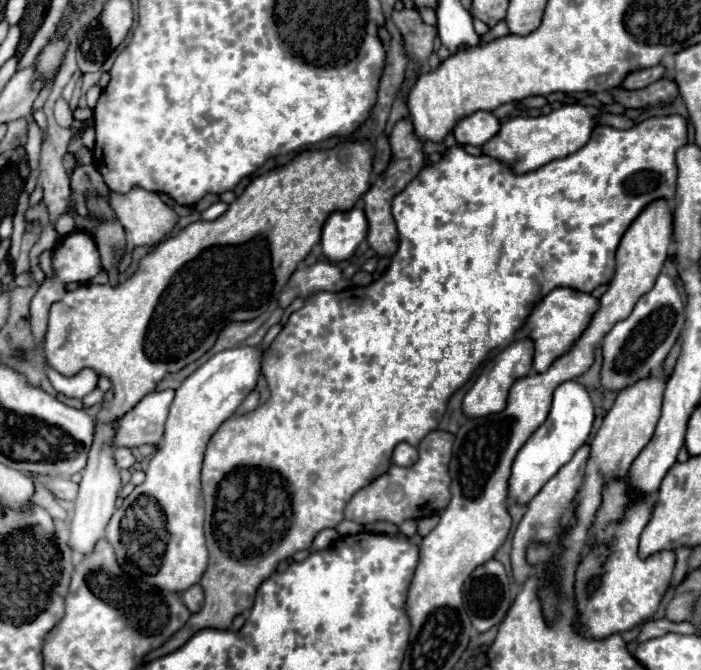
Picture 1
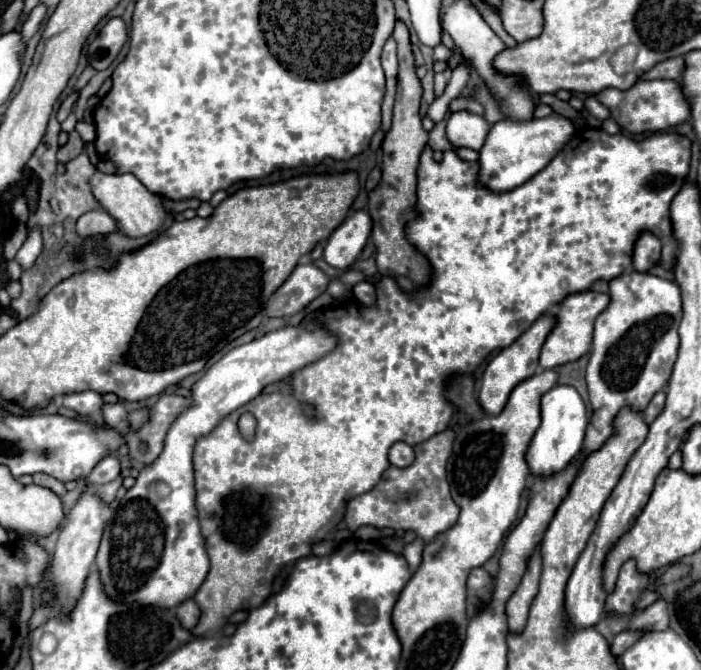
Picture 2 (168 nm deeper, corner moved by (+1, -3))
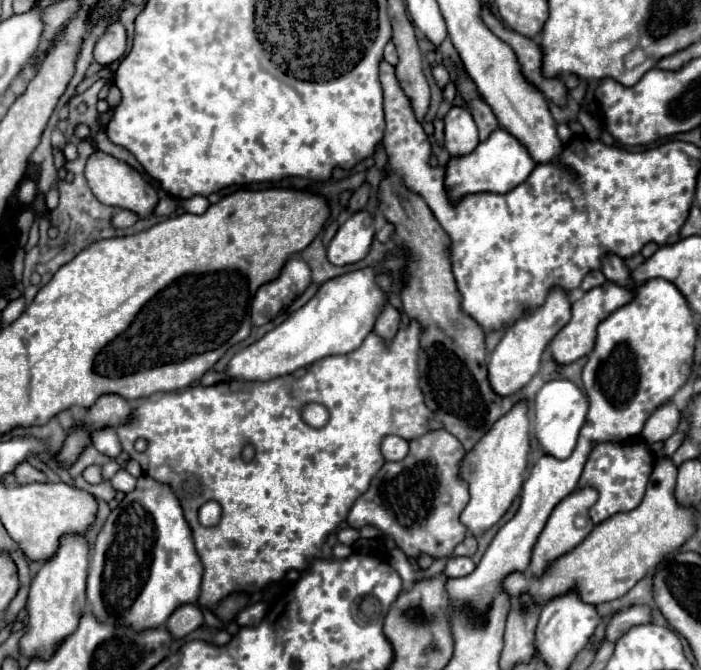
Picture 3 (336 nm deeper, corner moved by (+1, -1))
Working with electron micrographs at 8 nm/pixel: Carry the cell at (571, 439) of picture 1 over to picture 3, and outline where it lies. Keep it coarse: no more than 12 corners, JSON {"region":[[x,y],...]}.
{"region":[[567,379],[533,401],[533,433],[565,459],[577,445],[589,401]]}

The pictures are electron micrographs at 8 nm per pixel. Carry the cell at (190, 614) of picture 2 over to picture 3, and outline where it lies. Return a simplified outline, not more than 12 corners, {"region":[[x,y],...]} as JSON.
{"region":[[183,605],[165,623],[181,639],[203,623],[195,605]]}

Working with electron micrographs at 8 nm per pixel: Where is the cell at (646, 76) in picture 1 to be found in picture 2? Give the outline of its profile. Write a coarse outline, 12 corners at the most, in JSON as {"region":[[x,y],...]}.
{"region":[[683,57],[657,63],[641,75],[651,79],[679,79]]}

